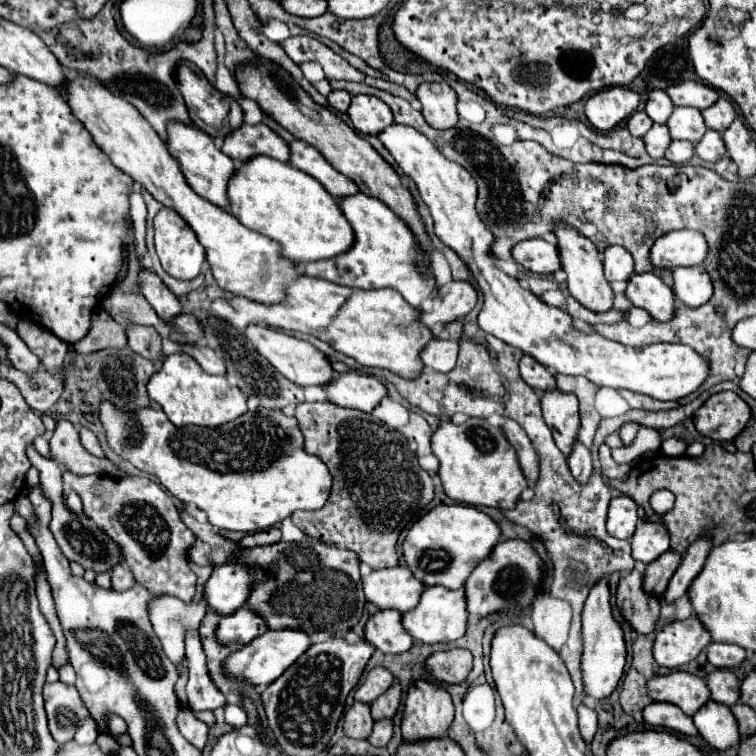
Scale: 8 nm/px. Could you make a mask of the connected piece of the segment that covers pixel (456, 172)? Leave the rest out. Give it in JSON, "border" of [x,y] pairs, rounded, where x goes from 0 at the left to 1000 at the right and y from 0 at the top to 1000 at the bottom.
{"border":[[[519,163],[505,176],[500,176],[500,184],[524,210],[529,224],[548,237],[558,266],[569,274],[574,306],[582,319],[598,327],[627,361],[640,388],[640,406],[632,417],[632,427],[643,440],[693,464],[696,470],[704,470],[712,480],[730,485],[735,493],[770,496],[791,512],[802,509],[810,515],[833,515],[865,528],[897,530],[921,517],[937,499],[934,475],[907,456],[868,454],[854,459],[831,459],[807,451],[788,438],[767,435],[749,411],[728,406],[717,401],[704,385],[690,382],[685,369],[653,353],[651,343],[646,340],[653,313],[627,276],[632,250],[624,231],[606,216],[593,213],[563,179],[542,165]]]}

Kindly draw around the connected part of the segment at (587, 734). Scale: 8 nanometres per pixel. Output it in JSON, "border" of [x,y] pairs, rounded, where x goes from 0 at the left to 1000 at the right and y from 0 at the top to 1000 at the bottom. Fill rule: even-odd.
{"border":[[[765,933],[765,959],[767,959],[770,978],[780,985],[788,970],[788,943],[775,933]]]}

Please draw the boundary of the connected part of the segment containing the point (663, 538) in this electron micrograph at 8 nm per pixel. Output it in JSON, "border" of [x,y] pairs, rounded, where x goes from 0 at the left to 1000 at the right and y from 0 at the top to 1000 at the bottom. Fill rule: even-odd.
{"border":[[[844,692],[836,708],[836,737],[849,745],[868,742],[886,726],[886,708],[876,692]]]}

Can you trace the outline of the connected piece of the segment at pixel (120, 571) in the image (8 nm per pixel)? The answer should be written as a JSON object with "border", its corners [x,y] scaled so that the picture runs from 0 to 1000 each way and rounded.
{"border":[[[156,747],[151,755],[148,755],[148,779],[151,782],[167,782],[177,774],[177,761],[172,758],[172,753],[167,747]]]}

